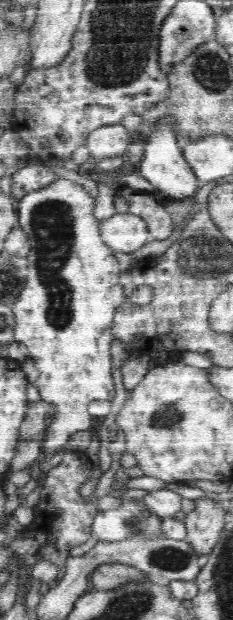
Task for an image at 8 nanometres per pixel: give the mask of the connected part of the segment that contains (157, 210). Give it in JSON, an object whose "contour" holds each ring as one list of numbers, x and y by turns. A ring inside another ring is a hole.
{"contour":[[123,186,119,195,126,198,128,213,141,217,148,225,150,240,166,240,174,230,172,220,176,214,172,209,166,208,155,199,145,197,142,192]]}

